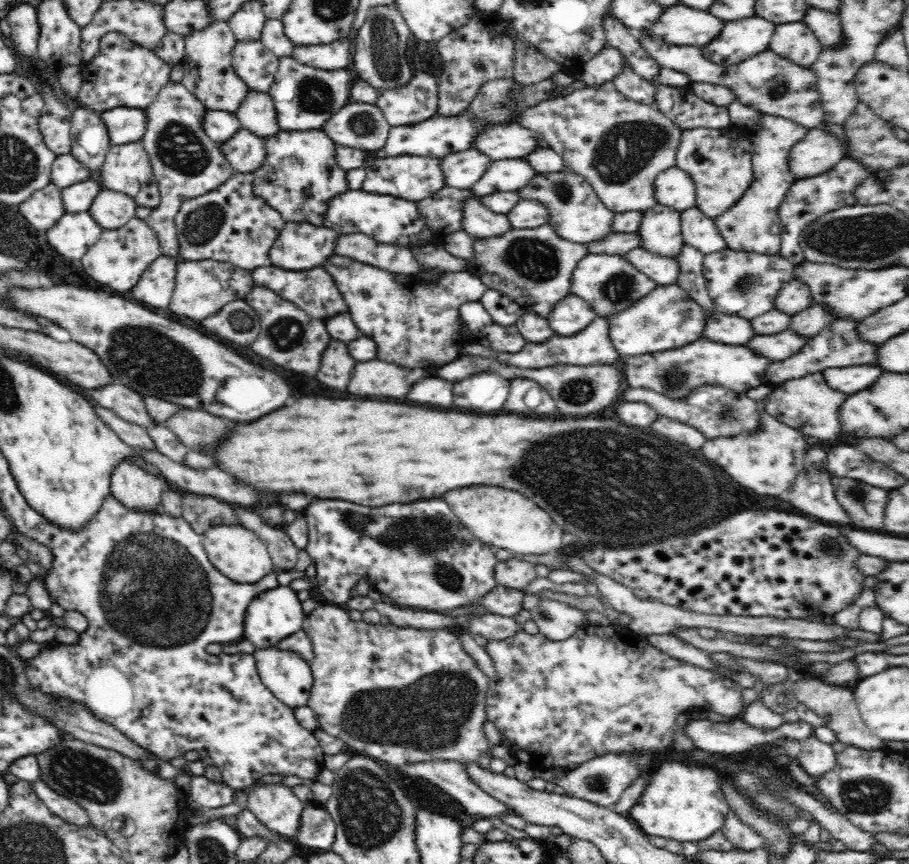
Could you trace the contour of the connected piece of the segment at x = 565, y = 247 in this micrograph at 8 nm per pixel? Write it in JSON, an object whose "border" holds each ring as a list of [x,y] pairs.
{"border":[[[547,223],[534,229],[513,229],[510,233],[497,238],[474,240],[474,260],[470,262],[468,270],[482,279],[487,288],[496,289],[505,296],[510,296],[523,307],[522,312],[532,311],[547,317],[555,305],[569,295],[573,270],[587,254],[586,245],[561,238]]]}

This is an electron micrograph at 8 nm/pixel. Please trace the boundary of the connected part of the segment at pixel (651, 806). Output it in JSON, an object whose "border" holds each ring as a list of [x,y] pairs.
{"border":[[[663,761],[651,769],[648,780],[650,780],[649,785],[628,814],[628,818],[637,824],[644,834],[697,843],[711,837],[723,827],[725,818],[730,812],[730,805],[722,791],[720,772],[716,768],[684,761]]]}

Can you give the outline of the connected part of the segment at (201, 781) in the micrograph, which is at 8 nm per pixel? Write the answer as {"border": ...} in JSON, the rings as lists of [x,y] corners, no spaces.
{"border":[[[203,775],[191,776],[191,778],[188,805],[210,809],[237,801],[236,790],[226,784],[214,782]]]}

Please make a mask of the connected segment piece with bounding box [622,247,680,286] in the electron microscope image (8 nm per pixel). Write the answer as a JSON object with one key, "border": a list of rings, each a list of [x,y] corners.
{"border":[[[642,247],[634,248],[622,257],[626,261],[630,261],[638,271],[648,275],[648,278],[658,285],[676,284],[676,280],[680,276],[680,265],[678,265],[677,257],[658,255]]]}

